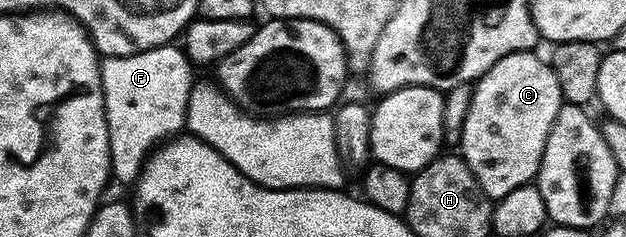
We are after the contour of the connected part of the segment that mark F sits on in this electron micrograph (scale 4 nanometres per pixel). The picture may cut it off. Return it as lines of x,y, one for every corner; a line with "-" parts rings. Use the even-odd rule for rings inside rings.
176,44
156,46
152,50
140,50
137,54
121,58
105,57
101,61
100,79
104,89
104,111
110,132
111,177
115,181
117,178
120,182
135,183
153,151
165,140
179,135
185,129
188,101
194,85
192,69
194,66
187,53

